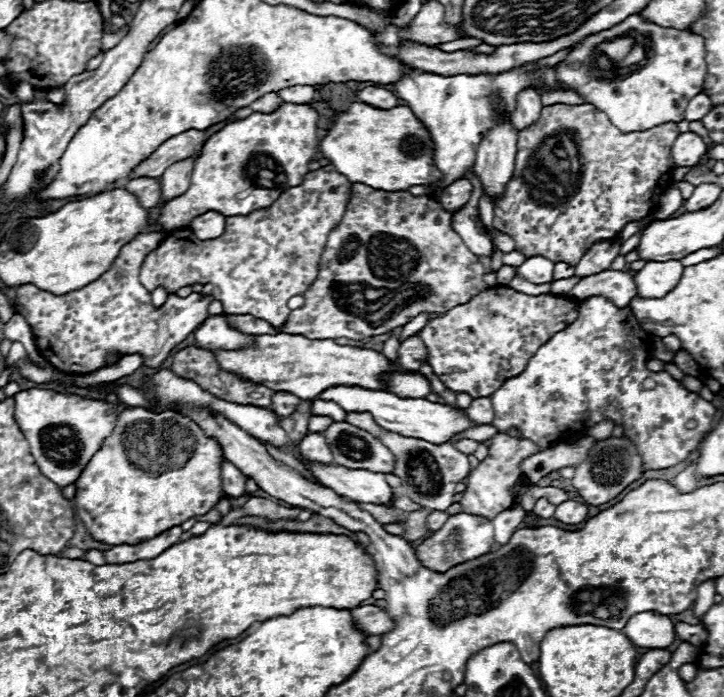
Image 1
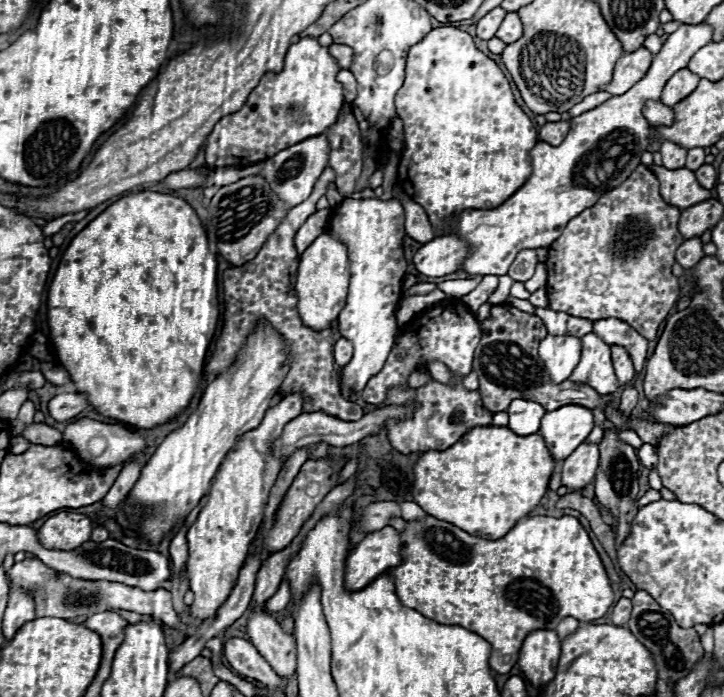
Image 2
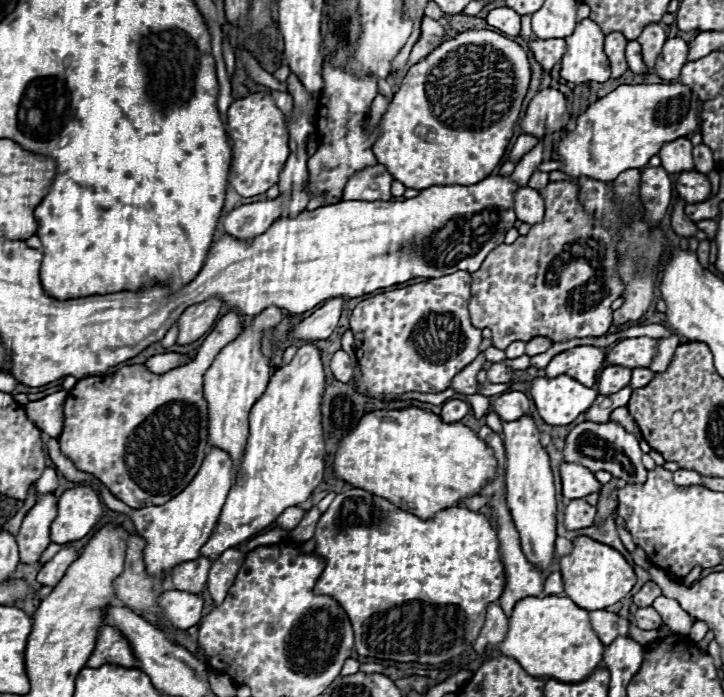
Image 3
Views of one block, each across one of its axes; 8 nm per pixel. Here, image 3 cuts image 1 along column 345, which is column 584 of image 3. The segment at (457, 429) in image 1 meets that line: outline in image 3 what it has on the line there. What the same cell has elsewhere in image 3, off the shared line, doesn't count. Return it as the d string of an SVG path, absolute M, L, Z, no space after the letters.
M566 374L556 378L534 378L530 394L538 414L552 426L566 426L574 422L578 414L588 410L598 396L594 388L586 388Z

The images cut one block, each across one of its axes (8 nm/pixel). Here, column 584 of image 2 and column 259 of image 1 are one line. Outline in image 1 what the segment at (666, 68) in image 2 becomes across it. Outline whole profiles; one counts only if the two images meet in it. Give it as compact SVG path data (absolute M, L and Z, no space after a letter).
M284 102L280 104L274 112L264 114L264 112L254 112L244 120L232 120L226 126L222 126L216 134L212 134L206 144L202 146L200 156L194 160L194 170L190 176L190 188L182 194L176 196L174 200L168 200L162 206L158 224L164 230L176 230L182 226L188 226L190 220L196 216L214 210L224 216L246 216L254 210L268 208L280 194L282 190L290 186L298 186L308 172L308 162L314 160L318 154L318 138L316 138L316 124L318 124L318 112L310 104L292 104Z

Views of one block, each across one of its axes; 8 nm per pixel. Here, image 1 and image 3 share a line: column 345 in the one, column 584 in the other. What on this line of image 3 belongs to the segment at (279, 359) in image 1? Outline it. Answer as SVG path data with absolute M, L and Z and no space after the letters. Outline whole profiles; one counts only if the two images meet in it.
M576 346L572 350L566 350L550 360L546 366L546 376L554 378L560 374L566 374L580 384L592 388L598 376L598 370L602 370L606 354L602 348L596 346Z

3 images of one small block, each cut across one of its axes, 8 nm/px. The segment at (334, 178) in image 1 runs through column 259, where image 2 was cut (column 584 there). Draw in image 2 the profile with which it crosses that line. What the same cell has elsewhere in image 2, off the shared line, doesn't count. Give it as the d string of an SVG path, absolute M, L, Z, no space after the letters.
M640 164L632 176L618 188L606 192L592 208L586 208L564 228L562 236L556 238L548 252L548 300L556 312L570 312L570 316L582 316L586 320L620 318L628 322L646 340L654 340L658 326L666 320L674 308L680 284L672 276L672 264L682 234L678 232L680 208L670 206L660 196L660 184L656 176Z

